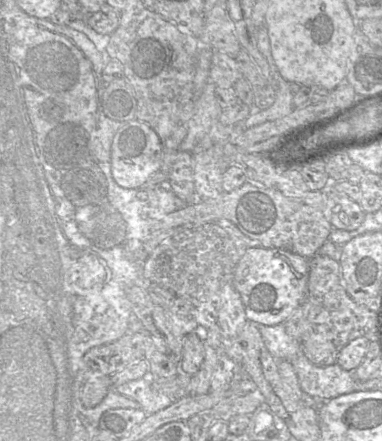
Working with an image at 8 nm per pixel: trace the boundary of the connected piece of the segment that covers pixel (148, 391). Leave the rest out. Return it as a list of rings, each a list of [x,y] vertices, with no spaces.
[[[150,377],[129,381],[110,390],[115,390],[120,395],[136,401],[146,415],[153,414],[173,403],[167,396],[152,388]]]

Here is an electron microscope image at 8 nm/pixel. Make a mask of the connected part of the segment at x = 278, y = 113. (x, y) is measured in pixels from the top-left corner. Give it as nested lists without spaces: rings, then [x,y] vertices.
[[[277,69],[272,77],[275,81],[276,99],[269,108],[251,113],[244,120],[246,129],[287,116],[294,109],[291,82],[287,82]]]

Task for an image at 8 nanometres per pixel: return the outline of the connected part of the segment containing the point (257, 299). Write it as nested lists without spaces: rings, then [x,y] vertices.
[[[248,247],[237,263],[232,284],[239,293],[248,321],[267,326],[284,323],[307,294],[309,259],[279,248]]]

